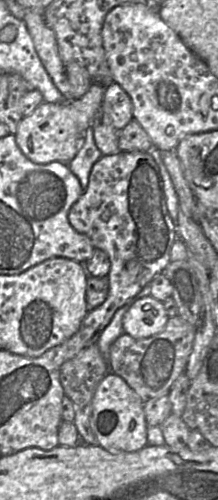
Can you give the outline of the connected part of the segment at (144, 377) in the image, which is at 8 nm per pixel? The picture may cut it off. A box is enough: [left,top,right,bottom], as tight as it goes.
[110,315,196,403]

